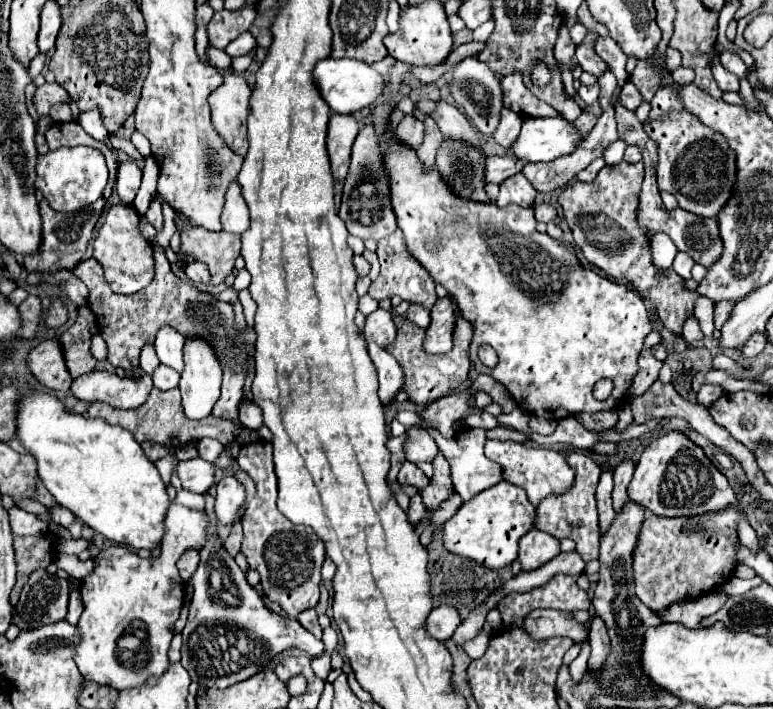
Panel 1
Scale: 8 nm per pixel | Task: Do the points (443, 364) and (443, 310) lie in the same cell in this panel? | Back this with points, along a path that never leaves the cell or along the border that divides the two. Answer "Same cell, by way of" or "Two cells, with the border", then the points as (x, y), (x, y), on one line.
Two cells, with the border (424, 331), (423, 350), (425, 350), (427, 354), (439, 355), (450, 352), (453, 347), (453, 332), (455, 329), (455, 320), (457, 319), (458, 313)

